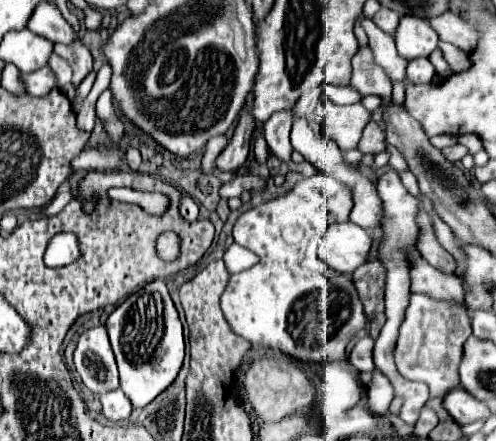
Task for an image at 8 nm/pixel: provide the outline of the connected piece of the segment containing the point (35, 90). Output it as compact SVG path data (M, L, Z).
M44 66L40 70L36 70L34 74L24 74L22 76L24 82L26 82L26 88L28 88L28 94L30 96L46 96L50 94L58 84L56 84L56 76L52 72L50 66Z

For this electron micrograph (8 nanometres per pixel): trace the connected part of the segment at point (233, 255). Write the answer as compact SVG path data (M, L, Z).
M232 244L224 254L224 262L226 262L228 272L234 274L234 272L242 272L242 270L254 266L258 262L258 256L238 244Z

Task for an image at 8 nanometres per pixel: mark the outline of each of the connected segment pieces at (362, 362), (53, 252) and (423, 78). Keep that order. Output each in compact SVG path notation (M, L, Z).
M364 336L358 340L348 356L348 362L358 370L358 372L372 372L374 370L374 360L372 360L372 346L374 340L370 336Z
M60 232L56 234L44 252L44 264L48 268L60 268L68 266L70 262L80 258L80 242L72 232Z
M416 58L416 60L408 62L406 80L410 84L428 84L428 82L432 82L434 74L436 74L436 70L428 58Z

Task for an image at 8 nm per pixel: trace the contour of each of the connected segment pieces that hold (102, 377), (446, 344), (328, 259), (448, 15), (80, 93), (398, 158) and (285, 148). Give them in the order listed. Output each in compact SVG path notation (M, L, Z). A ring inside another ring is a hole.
M102 324L80 334L74 350L74 366L88 390L106 394L118 388L118 368L108 342L108 332Z
M412 296L396 344L398 372L408 380L426 382L430 396L446 394L450 386L458 386L458 362L462 358L462 346L470 334L472 330L466 306L454 306L452 302L438 302L426 296Z
M354 222L330 224L318 246L318 258L338 274L352 274L370 252L372 238Z
M444 12L436 18L430 18L430 24L434 26L434 30L438 30L442 42L450 42L466 52L476 50L474 46L478 46L480 42L480 32L454 12Z
M90 72L90 74L88 74L88 76L86 76L86 78L84 78L84 80L76 88L76 98L71 102L72 110L74 110L74 113L76 113L76 109L82 100L86 98L88 92L90 92L90 88L92 88L94 80L96 80L96 72Z
M386 144L386 152L390 154L390 166L392 166L396 172L402 172L402 170L408 168L408 166L406 166L406 160L402 158L402 154L400 154L398 150L394 150L394 146Z
M282 110L282 112L272 114L272 118L264 124L264 138L272 154L280 162L290 162L290 156L294 152L290 144L290 130L292 130L294 118L296 118L294 110Z

